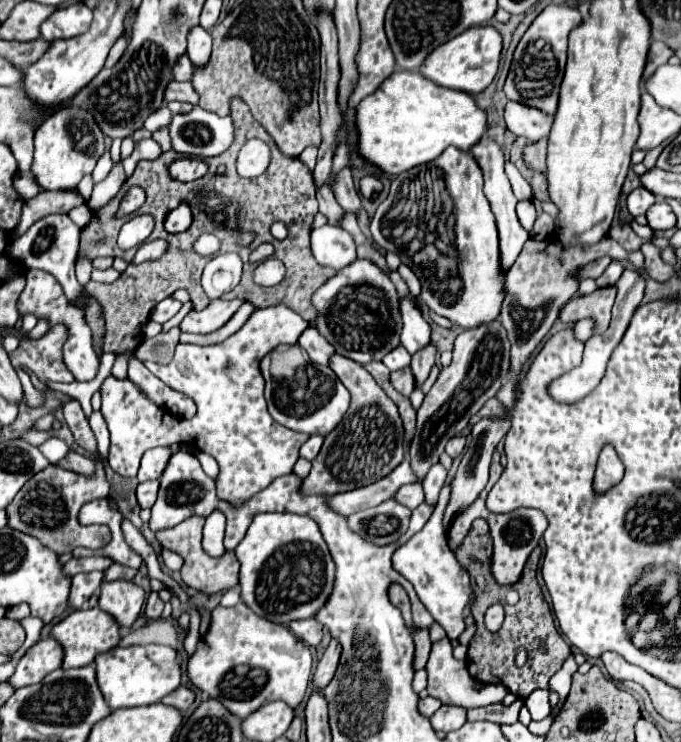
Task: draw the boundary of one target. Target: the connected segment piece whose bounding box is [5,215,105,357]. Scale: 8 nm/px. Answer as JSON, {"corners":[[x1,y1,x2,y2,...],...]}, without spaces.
{"corners":[[49,215,49,217,39,219,23,237,9,243,7,249,5,249,5,255,21,261,27,269,43,269,43,271,51,273,61,283,65,297,71,303,81,305,83,315,85,315,85,323,91,329,93,349,95,349,97,357,101,357,101,345,103,345,103,337,105,337,103,307,99,305,99,301,95,297,89,297,89,293,83,289,83,285,79,285,77,279,75,279,73,261,75,261,75,255,77,255,77,247,79,247,79,227,67,215]]}

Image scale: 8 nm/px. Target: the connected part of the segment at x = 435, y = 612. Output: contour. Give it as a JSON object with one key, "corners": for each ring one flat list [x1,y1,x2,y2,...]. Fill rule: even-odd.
{"corners":[[447,483,441,489,439,503,431,519,427,521,427,525,393,553,393,567,405,579,411,581,421,603,429,609,433,619,447,631,447,637,455,641,465,631,465,617,471,613,471,603,473,603,473,587,471,587,471,577,467,569,459,565,455,555,449,551,447,539,445,539,443,513,445,513,445,505,449,503,449,485,451,483]]}

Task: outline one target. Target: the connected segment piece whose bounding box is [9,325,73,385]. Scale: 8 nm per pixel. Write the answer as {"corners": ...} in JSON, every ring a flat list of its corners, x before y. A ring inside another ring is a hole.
{"corners":[[53,325,41,339,21,337,19,347,13,353,9,353,9,361,15,369,25,369,33,373,43,385,49,381,71,383,73,375,61,361,65,341,67,341,67,327]]}

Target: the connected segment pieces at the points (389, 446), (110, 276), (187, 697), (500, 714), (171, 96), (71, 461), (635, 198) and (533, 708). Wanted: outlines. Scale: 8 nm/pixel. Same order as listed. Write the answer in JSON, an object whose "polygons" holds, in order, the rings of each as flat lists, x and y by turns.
{"polygons":[[[333,355,331,369,351,393,351,405,343,421,325,437,325,443,313,461,311,473,301,483,305,495,335,495,371,485,389,475,403,461,403,423,395,403,383,393,375,379,355,361]],[[111,267,111,269,107,269,107,271,97,271,97,269,93,269,93,281,97,281,97,283,113,283,117,277,119,277,119,273]],[[179,687,173,693,169,693,169,697,163,699,165,705,173,705,179,711,185,711,193,701,195,701,195,691,193,689,187,689,187,687]],[[517,699,507,707,503,703,493,703,489,707,477,707,477,709,469,709,467,717,469,719,483,719,483,721,493,721,493,723,501,723,501,725,513,725,517,723,517,715,521,709,523,701]],[[171,81,171,83,165,87,165,103,169,103,169,101,187,101,187,103,197,105,199,97,197,97,195,89,191,87,191,83]],[[71,449,57,465,63,467,63,469,69,469,69,471,77,471,77,473,81,473,81,475,91,475,93,469,95,469,95,465,93,465,91,459,83,457,81,453,77,453,77,451,73,451,73,449]],[[637,187,629,193,627,197,627,209,633,217,639,217,639,215,645,215,647,209,655,203,657,199,653,197,653,193,649,193,645,187]],[[535,689,527,699,525,699,525,707,529,709,531,717,535,721,541,721,549,715,551,705,549,705,549,691,547,689]]]}

